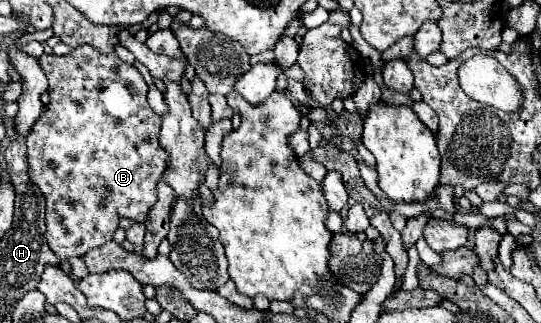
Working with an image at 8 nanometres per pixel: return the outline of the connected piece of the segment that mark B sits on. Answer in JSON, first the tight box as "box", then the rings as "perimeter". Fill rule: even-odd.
{"box":[27,45,167,261],"perimeter":[[[81,45],[81,47],[75,47],[69,55],[63,55],[63,57],[57,57],[57,55],[41,55],[39,57],[39,63],[49,79],[49,95],[51,95],[51,103],[43,109],[41,117],[35,121],[31,133],[27,135],[27,161],[29,161],[29,177],[31,181],[41,189],[41,193],[45,195],[45,201],[47,201],[47,241],[49,241],[49,247],[51,251],[61,259],[61,261],[67,261],[71,257],[79,257],[83,255],[85,251],[93,249],[93,247],[99,247],[107,241],[113,239],[113,233],[119,229],[119,221],[125,219],[125,217],[131,217],[139,223],[143,223],[151,211],[151,207],[157,203],[157,181],[159,177],[165,173],[167,169],[167,151],[161,147],[159,143],[159,129],[161,129],[161,117],[149,107],[147,103],[147,83],[143,81],[141,73],[129,65],[129,63],[123,63],[115,53],[109,53],[109,55],[103,55],[99,53],[93,45]]]}

